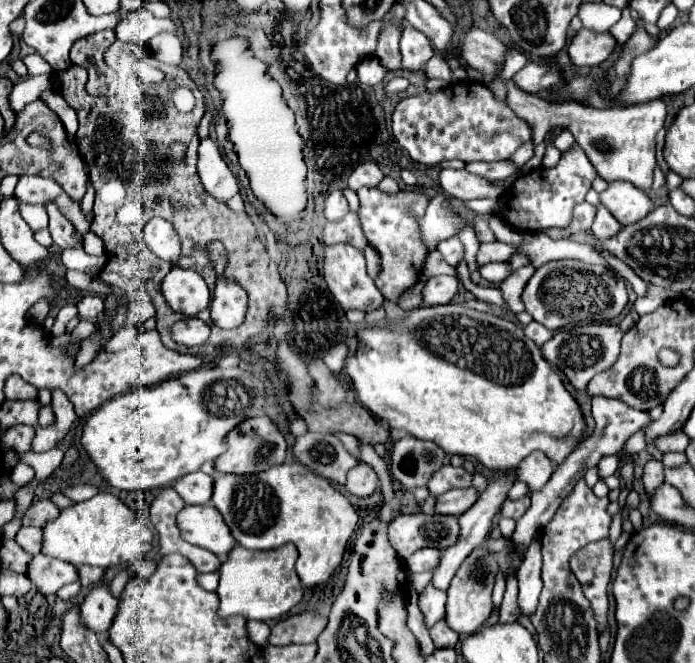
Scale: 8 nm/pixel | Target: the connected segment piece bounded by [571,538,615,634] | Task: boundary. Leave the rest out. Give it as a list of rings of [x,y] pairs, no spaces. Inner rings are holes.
[[[607,538],[607,540],[591,542],[571,556],[571,570],[577,576],[577,580],[581,582],[583,594],[587,596],[591,610],[595,612],[595,620],[599,624],[599,634],[603,634],[607,630],[607,586],[609,586],[611,570],[613,570],[613,550],[615,548],[613,548],[611,540]]]

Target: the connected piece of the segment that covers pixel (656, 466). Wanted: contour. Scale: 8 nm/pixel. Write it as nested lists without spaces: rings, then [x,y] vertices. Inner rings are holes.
[[[651,458],[643,470],[643,484],[645,484],[647,494],[651,494],[661,482],[663,482],[663,462]]]

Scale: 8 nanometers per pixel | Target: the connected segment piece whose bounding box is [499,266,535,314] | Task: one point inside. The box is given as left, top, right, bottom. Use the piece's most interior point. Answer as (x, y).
(512, 286)

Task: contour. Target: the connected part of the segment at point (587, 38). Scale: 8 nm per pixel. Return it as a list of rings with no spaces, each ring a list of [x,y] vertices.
[[[583,28],[569,44],[569,56],[575,66],[603,64],[617,48],[617,40],[609,32]]]

